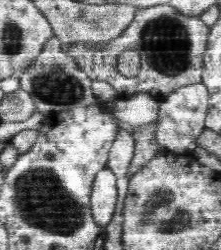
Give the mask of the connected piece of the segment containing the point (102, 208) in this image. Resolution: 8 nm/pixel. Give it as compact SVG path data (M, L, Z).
M109 167L95 173L92 185L92 209L98 223L110 223L118 198L118 180Z

